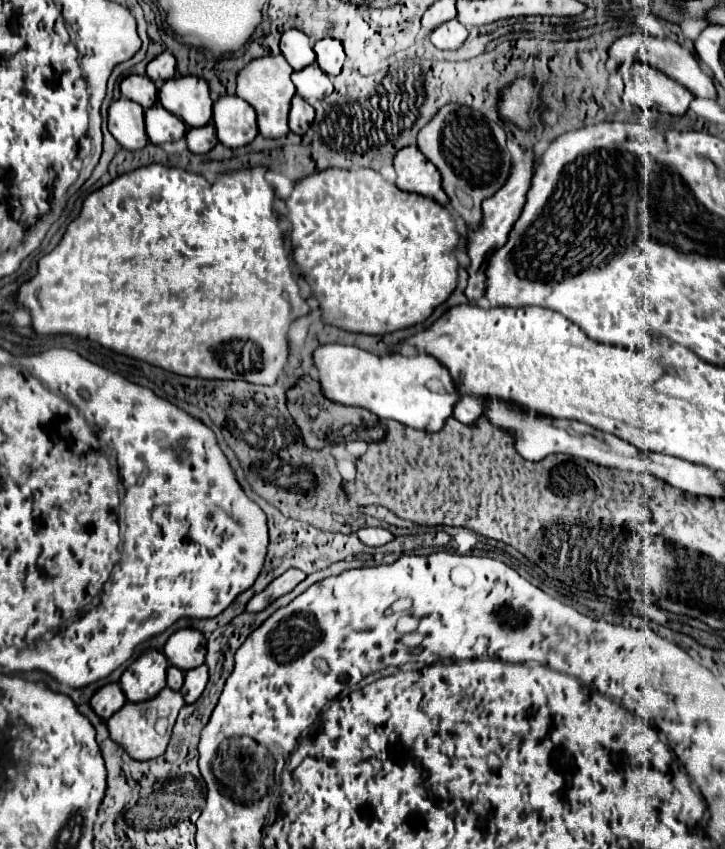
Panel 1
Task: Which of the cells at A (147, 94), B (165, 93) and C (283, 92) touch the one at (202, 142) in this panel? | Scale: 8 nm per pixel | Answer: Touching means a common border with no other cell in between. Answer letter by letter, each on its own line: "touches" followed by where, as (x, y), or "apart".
A: apart
B: touches (198, 126)
C: apart

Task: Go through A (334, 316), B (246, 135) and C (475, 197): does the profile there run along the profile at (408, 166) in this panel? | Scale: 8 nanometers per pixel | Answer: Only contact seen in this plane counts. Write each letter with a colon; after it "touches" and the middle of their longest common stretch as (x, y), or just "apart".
A: touches (424, 196)
B: apart
C: touches (436, 169)

